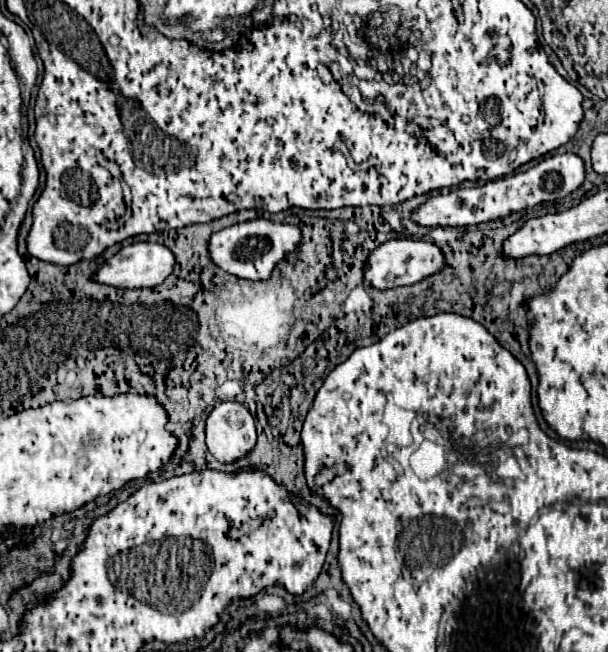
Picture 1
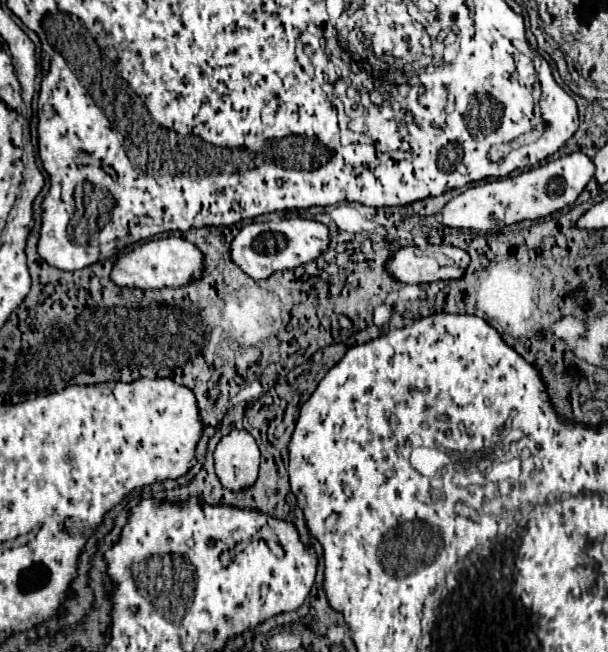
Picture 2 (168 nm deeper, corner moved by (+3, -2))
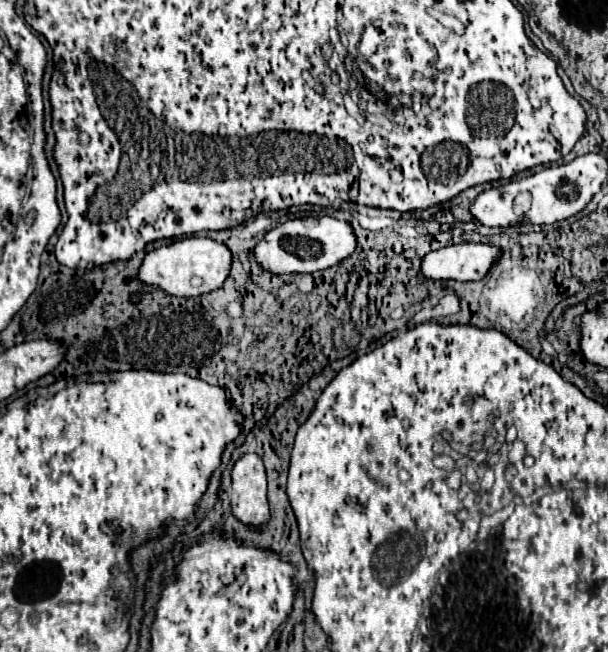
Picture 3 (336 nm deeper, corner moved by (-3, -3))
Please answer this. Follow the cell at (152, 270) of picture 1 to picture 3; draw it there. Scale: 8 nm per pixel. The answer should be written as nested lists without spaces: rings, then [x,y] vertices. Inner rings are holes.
[[[184,237],[172,245],[150,251],[144,257],[138,279],[146,285],[158,285],[174,297],[188,297],[188,293],[190,297],[198,297],[220,289],[230,275],[230,265],[232,251],[224,243],[218,243],[210,237]]]

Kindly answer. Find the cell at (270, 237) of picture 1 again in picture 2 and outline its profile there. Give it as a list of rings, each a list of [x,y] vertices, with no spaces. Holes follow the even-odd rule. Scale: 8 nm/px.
[[[290,218],[278,222],[246,224],[230,242],[232,262],[254,280],[266,280],[278,270],[292,270],[310,260],[316,260],[328,248],[328,228],[316,220]]]

